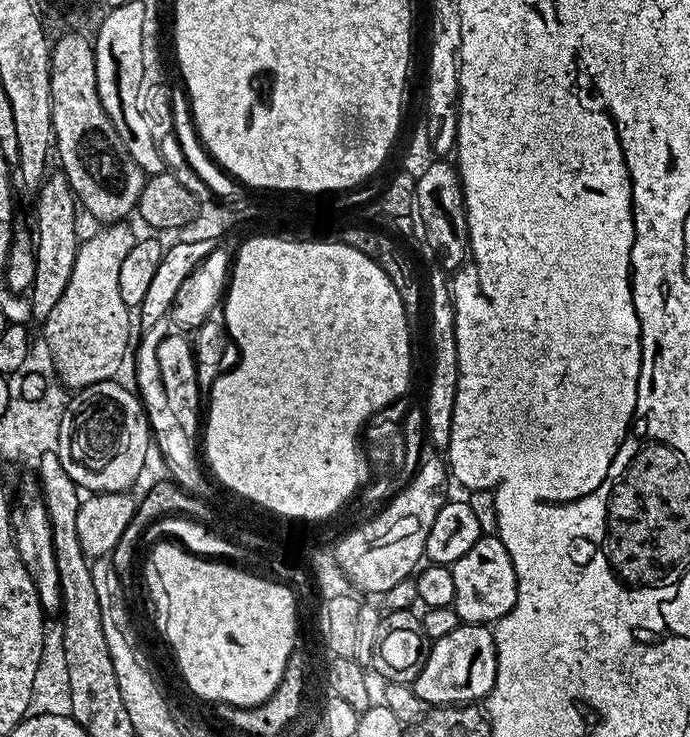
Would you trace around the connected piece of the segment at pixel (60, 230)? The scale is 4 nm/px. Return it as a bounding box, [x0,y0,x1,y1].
[28,170,80,324]

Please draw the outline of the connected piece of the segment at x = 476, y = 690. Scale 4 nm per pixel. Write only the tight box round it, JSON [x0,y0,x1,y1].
[410,623,496,706]

